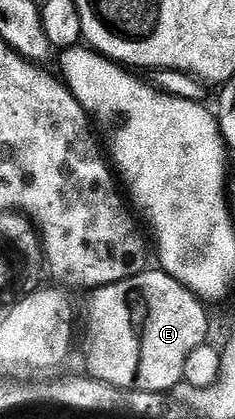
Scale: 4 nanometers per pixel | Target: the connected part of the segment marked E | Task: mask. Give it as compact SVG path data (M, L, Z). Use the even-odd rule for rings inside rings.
M146 269L130 279L96 288L92 295L87 321L87 328L94 334L90 343L89 363L97 376L112 383L136 383L150 393L169 391L177 382L180 384L184 380L187 357L191 357L194 349L206 346L205 338L211 318L210 312L205 312L206 304L198 296L160 269Z

